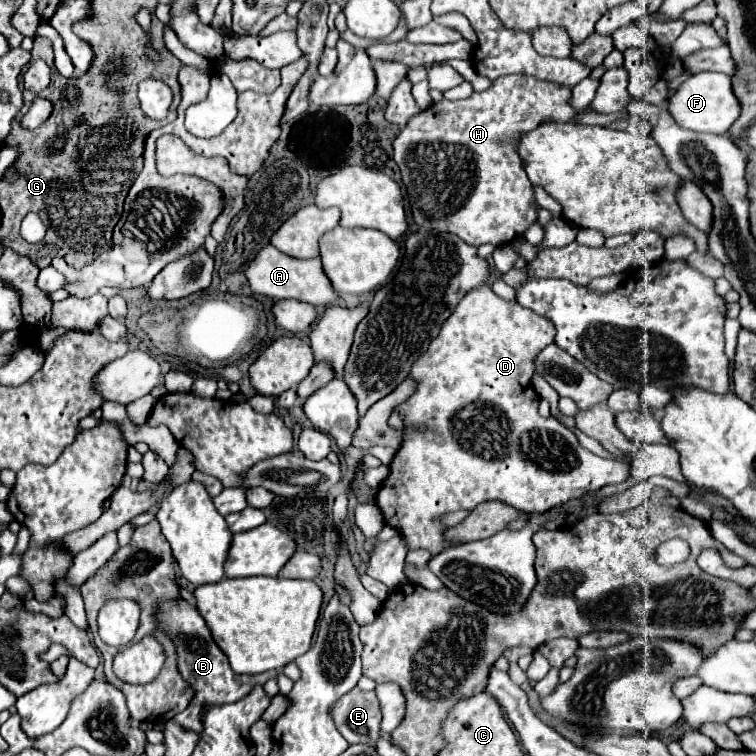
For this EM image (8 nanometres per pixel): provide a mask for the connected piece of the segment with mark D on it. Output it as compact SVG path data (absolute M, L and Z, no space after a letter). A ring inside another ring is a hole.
M484 283L482 287L476 287L472 291L468 291L464 295L464 299L460 301L460 305L454 309L452 317L448 317L448 321L444 321L442 329L440 329L440 335L430 343L428 351L424 355L420 355L420 359L412 365L410 369L410 379L416 381L416 391L402 403L398 405L394 411L402 417L404 421L404 439L402 439L402 445L400 449L396 451L392 463L390 463L390 475L388 479L380 485L378 493L376 493L376 505L384 517L384 523L390 525L392 529L396 529L406 547L412 551L412 549L426 549L430 551L432 555L440 553L445 548L449 547L450 544L446 542L444 531L446 527L440 523L440 517L446 515L446 513L452 513L452 511L458 511L458 509L474 509L478 503L482 501L492 501L492 499L498 499L498 501L504 501L524 513L534 513L534 511L548 511L560 503L566 503L568 499L574 499L574 497L582 497L586 495L588 491L596 491L604 485L614 485L614 483L622 483L630 477L630 467L628 463L622 463L622 461L610 461L610 459L602 459L594 453L590 453L588 449L584 449L576 435L566 429L562 423L558 423L554 417L540 417L538 415L538 395L530 383L532 379L532 361L536 357L536 353L540 349L544 349L548 343L554 341L554 335L556 335L556 329L552 325L552 321L548 321L546 317L540 317L538 313L534 313L532 309L526 309L522 307L518 301L508 301L508 299L502 299L498 297L492 287L488 283Z

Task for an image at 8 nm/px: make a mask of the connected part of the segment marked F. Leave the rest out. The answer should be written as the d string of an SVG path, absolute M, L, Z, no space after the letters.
M694 73L680 89L668 99L668 111L676 119L676 123L684 129L726 135L730 125L740 117L740 101L732 91L732 81L724 73Z

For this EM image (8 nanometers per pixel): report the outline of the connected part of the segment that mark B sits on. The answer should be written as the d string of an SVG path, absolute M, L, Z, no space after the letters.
M180 599L180 605L162 605L158 613L160 625L168 631L170 637L174 637L176 649L178 649L178 667L182 677L196 689L196 697L188 705L186 711L176 715L172 721L178 723L184 729L192 729L194 733L202 733L202 711L206 705L224 705L224 703L236 703L242 697L246 697L256 685L264 685L268 679L276 677L276 671L266 671L260 675L238 675L232 671L228 657L224 657L224 651L214 643L212 633L202 619L202 615L190 607L184 599Z

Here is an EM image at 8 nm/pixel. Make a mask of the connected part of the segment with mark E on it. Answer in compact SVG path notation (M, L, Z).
M354 687L332 705L330 715L350 743L374 745L380 739L380 705L374 691L364 693Z

